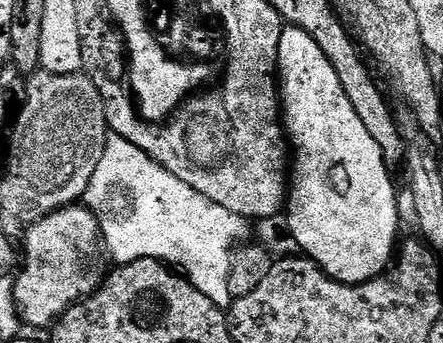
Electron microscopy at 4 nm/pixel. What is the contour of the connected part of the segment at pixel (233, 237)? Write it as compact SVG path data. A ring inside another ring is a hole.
M113 135L103 149L103 161L99 161L99 169L95 169L95 177L91 177L91 185L87 185L87 193L83 200L84 206L88 207L101 230L101 238L103 240L104 250L114 260L114 264L133 263L136 259L160 259L162 263L170 268L176 269L184 274L190 283L195 285L195 289L199 289L199 293L203 293L203 297L211 297L211 301L215 301L215 305L225 309L232 304L234 298L229 288L229 274L231 273L231 257L235 248L242 242L241 239L245 235L246 220L240 215L231 213L231 209L223 209L223 205L215 205L215 201L211 201L207 197L203 197L203 193L195 193L195 189L191 189L191 185L187 185L183 181L179 181L179 177L175 177L175 173L167 173L167 169L163 169L163 165L159 165L151 157L147 157L147 153L143 153L143 149L139 149L135 145L131 145L131 141L127 141L123 137Z

